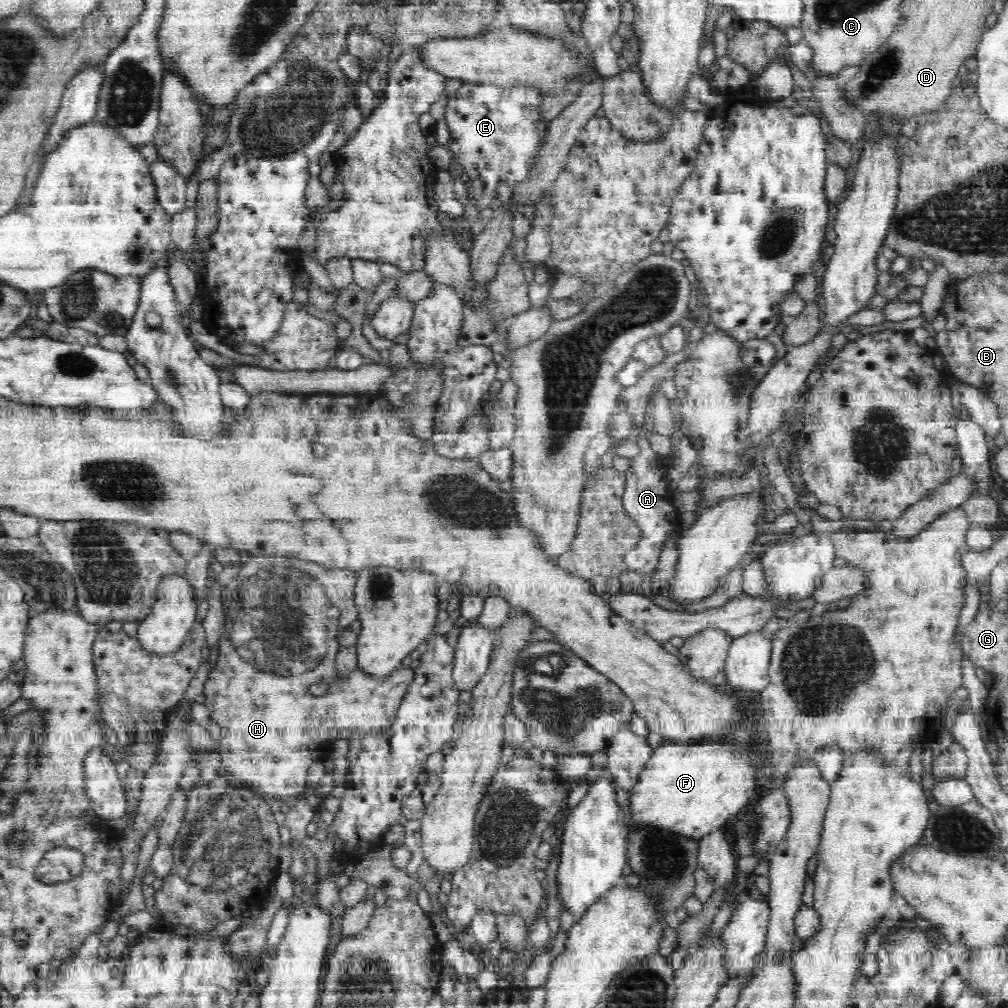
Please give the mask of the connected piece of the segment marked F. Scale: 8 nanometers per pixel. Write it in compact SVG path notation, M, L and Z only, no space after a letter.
M717 740L706 743L664 742L653 750L638 780L629 790L634 824L684 835L697 841L722 828L728 816L742 810L756 792L750 765Z

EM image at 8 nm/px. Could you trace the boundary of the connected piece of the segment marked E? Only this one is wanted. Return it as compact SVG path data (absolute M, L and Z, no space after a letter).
M465 82L455 95L449 96L445 123L450 130L450 151L470 176L469 196L478 211L492 206L500 194L496 187L502 182L510 187L518 186L530 176L530 168L547 136L548 122L540 113L542 100L542 95L534 89L498 88Z

